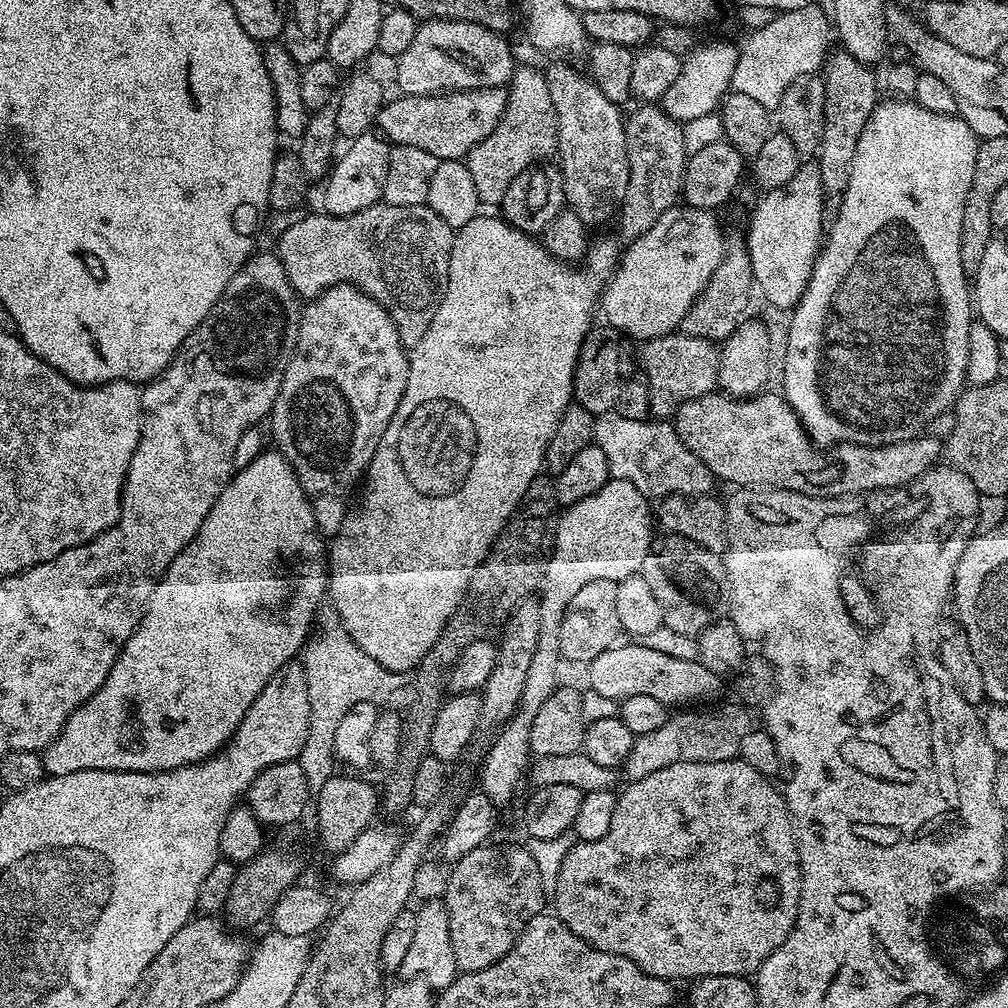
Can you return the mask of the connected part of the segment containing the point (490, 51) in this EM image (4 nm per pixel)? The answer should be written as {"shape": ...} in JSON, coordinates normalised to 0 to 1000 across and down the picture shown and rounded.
{"shape":[[[422,19],[403,54],[392,61],[396,90],[402,95],[432,95],[457,87],[500,87],[514,66],[504,38],[466,21]]]}

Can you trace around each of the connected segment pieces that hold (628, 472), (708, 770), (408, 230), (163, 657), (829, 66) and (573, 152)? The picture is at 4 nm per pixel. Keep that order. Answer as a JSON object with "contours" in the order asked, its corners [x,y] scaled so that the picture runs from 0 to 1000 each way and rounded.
{"contours":[[[[603,410],[592,414],[588,439],[591,439],[601,452],[604,471],[608,475],[625,478],[641,493],[651,496],[666,491],[696,492],[707,487],[706,467],[680,442],[664,418],[617,415],[616,412]]],[[[717,754],[716,756],[669,756],[669,760],[657,760],[636,774],[628,774],[623,783],[612,789],[609,813],[605,823],[597,831],[576,833],[568,836],[567,842],[558,851],[558,863],[554,863],[550,908],[573,931],[587,937],[593,942],[625,950],[641,966],[664,974],[683,972],[689,974],[695,968],[745,969],[780,935],[784,923],[790,918],[794,902],[794,844],[790,841],[790,827],[786,820],[786,809],[778,795],[775,783],[766,779],[761,770],[752,768],[748,760],[739,754]]],[[[380,200],[342,214],[302,214],[294,218],[278,234],[276,253],[284,268],[284,276],[295,295],[313,296],[332,282],[350,282],[387,312],[402,346],[408,347],[419,339],[431,308],[440,291],[446,268],[446,248],[450,228],[431,212],[424,202],[415,204],[387,204]]],[[[263,446],[258,449],[248,462],[237,465],[227,476],[226,481],[216,490],[212,502],[208,502],[208,510],[204,510],[204,518],[188,534],[188,538],[169,558],[165,569],[153,581],[153,589],[149,589],[149,597],[143,602],[141,617],[129,629],[125,641],[117,649],[105,677],[89,693],[63,718],[63,724],[52,733],[44,743],[42,753],[44,765],[48,770],[73,768],[77,764],[105,764],[106,766],[168,766],[186,758],[195,758],[197,754],[205,754],[207,750],[219,745],[229,735],[236,724],[244,704],[260,688],[260,685],[268,677],[268,673],[282,659],[293,656],[306,638],[306,632],[312,622],[313,607],[322,598],[325,586],[325,558],[323,555],[323,536],[313,526],[313,515],[310,509],[308,498],[288,462],[288,458],[276,446]]],[[[836,50],[822,51],[818,59],[815,74],[819,89],[819,113],[812,162],[815,173],[815,188],[822,195],[836,195],[841,188],[851,137],[855,137],[855,129],[870,105],[871,75],[865,71],[868,70],[862,64],[851,62]]],[[[548,63],[542,67],[540,76],[542,86],[546,88],[546,101],[550,101],[552,151],[556,155],[554,166],[558,173],[563,209],[573,212],[579,222],[590,224],[606,214],[608,217],[621,196],[625,169],[619,132],[620,116],[576,68],[575,71],[563,63]]]]}

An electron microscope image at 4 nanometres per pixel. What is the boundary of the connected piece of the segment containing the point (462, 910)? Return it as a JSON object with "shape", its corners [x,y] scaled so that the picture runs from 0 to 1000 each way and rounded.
{"shape":[[[485,835],[479,837],[476,841],[466,843],[466,847],[462,847],[456,853],[451,854],[447,858],[448,866],[444,869],[444,878],[440,881],[438,892],[442,903],[446,907],[446,935],[450,935],[450,954],[456,964],[469,964],[470,962],[482,962],[482,958],[490,958],[490,954],[494,954],[494,950],[498,950],[510,938],[510,935],[516,930],[524,918],[527,917],[528,912],[537,908],[536,901],[542,896],[542,890],[538,883],[538,871],[534,871],[534,855],[530,855],[530,851],[524,846],[523,840],[512,837],[491,837]]]}

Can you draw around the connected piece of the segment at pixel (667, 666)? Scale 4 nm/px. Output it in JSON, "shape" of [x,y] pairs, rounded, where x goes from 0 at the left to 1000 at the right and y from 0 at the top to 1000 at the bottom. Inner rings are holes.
{"shape":[[[628,637],[612,638],[601,644],[593,653],[582,660],[583,679],[599,694],[614,696],[629,692],[629,688],[642,688],[644,692],[653,692],[653,696],[675,702],[683,702],[701,697],[718,679],[717,674],[696,661],[693,654],[688,656],[667,653],[656,646],[647,645]],[[692,696],[691,698],[688,698]]]}

